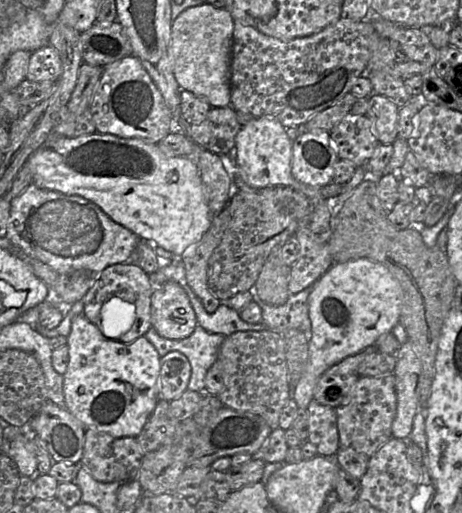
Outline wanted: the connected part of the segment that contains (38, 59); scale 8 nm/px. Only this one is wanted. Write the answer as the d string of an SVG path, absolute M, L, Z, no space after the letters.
M45 45L32 52L26 80L32 82L56 82L62 73L62 64L57 51Z

